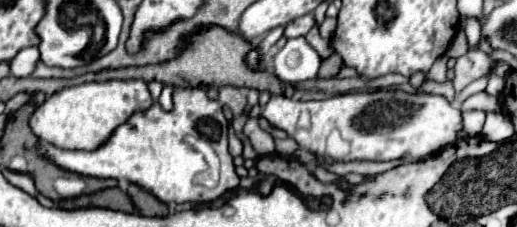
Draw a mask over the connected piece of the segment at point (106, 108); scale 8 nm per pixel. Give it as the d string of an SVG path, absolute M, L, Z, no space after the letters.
M106 81L106 83L84 83L78 87L62 89L50 95L32 115L30 127L40 141L52 143L60 149L96 149L108 141L108 133L116 125L124 125L132 113L154 105L148 85L144 81Z

